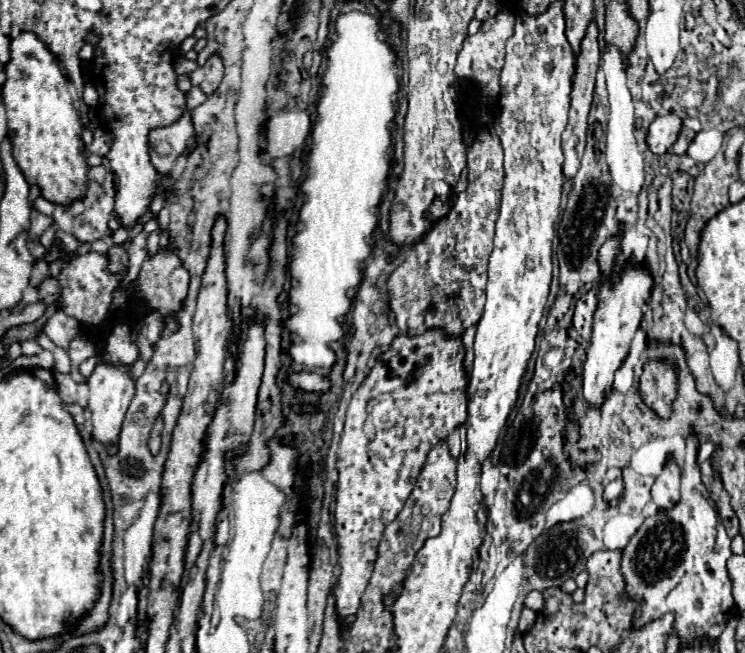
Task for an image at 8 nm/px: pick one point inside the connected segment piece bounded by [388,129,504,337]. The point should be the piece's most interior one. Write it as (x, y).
(441, 282)

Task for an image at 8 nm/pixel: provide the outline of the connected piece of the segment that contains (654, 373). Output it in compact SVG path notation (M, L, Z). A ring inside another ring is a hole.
M652 361L652 365L644 365L644 373L640 377L640 391L644 393L644 401L660 413L660 417L668 417L668 401L676 397L676 371L674 367L660 365L660 361Z

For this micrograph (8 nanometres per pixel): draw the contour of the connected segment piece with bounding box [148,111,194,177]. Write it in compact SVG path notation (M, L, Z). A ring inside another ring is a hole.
M188 111L174 125L150 131L148 153L150 153L150 161L156 169L156 173L160 177L174 173L178 157L190 145L190 137L194 137L194 127L192 127Z

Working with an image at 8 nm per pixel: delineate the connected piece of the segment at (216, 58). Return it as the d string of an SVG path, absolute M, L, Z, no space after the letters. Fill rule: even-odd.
M218 53L210 55L206 65L202 67L204 69L204 81L200 83L200 89L206 93L206 95L212 95L216 91L216 87L220 85L222 77L224 77L224 63L222 63L222 57Z

